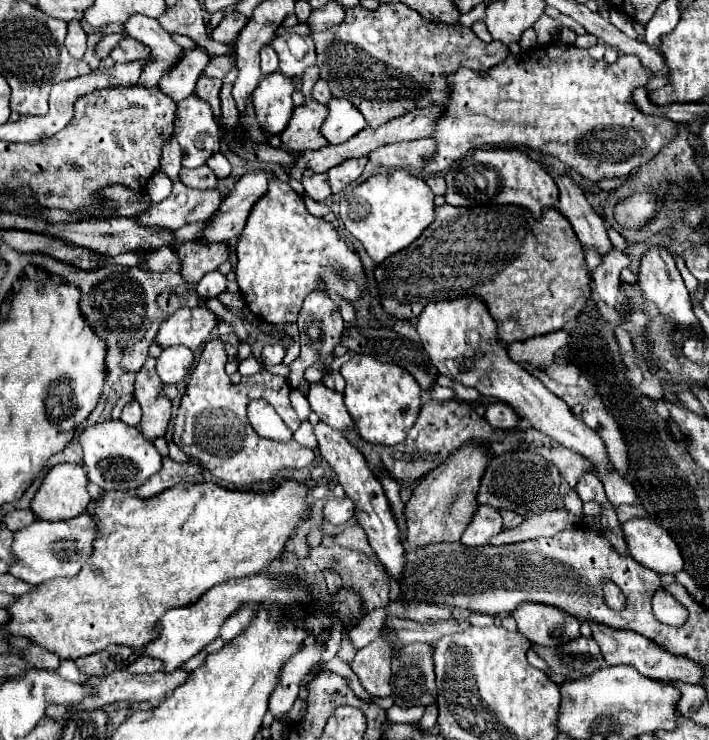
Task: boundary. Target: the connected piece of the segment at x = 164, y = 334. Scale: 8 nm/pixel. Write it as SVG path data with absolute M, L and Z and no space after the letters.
M182 307L160 325L156 341L164 349L172 345L186 345L196 351L202 343L208 341L216 323L218 317L208 307Z

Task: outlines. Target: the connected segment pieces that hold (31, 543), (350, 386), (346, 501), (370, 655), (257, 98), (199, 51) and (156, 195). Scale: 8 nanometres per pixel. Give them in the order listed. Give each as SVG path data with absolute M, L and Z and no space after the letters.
M82 513L74 519L68 521L36 521L24 529L20 529L18 533L14 533L14 543L12 543L12 553L16 555L16 563L10 567L10 573L26 583L38 585L56 577L74 577L76 573L80 573L84 561L88 561L88 557L92 555L92 543L96 539L96 521L90 513Z
M354 355L340 367L346 379L344 403L356 421L358 433L372 445L398 445L414 425L420 413L420 385L402 367L382 363L368 355Z
M344 495L344 497L328 499L328 503L324 507L324 517L328 523L340 525L340 523L346 523L348 519L352 519L354 511L356 511L356 503Z
M380 637L360 649L352 661L352 671L372 697L388 697L390 689L390 647Z
M280 71L260 79L252 99L254 99L258 125L266 133L270 135L282 133L284 125L288 125L294 109L292 105L294 89L296 89L296 79L286 77Z
M202 47L186 49L180 61L160 79L162 91L170 95L176 103L186 99L194 91L196 79L208 63L210 63L210 55Z
M158 171L158 173L154 173L152 179L148 181L146 191L148 191L152 203L160 203L162 199L166 199L166 197L170 195L170 191L172 191L172 181L170 181L170 177L168 177L166 173Z

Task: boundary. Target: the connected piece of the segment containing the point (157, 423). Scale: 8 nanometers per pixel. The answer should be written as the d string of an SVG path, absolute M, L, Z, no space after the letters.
M148 357L148 361L142 365L142 369L136 375L134 385L134 399L142 407L142 423L140 431L150 441L156 437L162 437L166 433L170 415L172 415L172 403L162 393L162 381L156 373L156 359Z

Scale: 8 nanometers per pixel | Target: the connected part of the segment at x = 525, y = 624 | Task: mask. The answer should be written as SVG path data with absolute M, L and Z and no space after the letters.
M524 603L512 613L512 617L518 623L518 631L534 645L556 647L580 637L580 621L556 607Z

